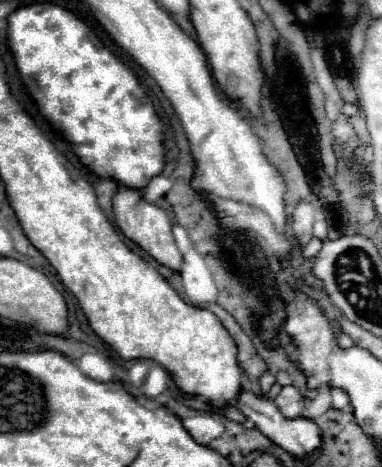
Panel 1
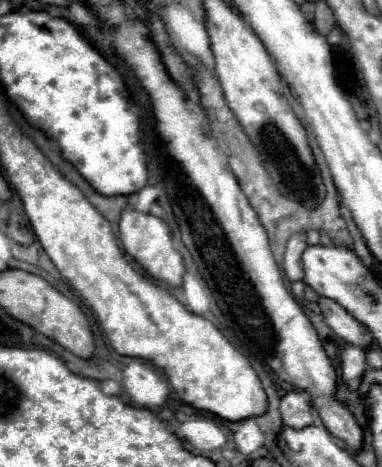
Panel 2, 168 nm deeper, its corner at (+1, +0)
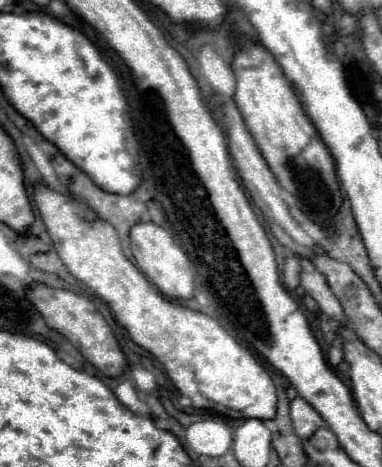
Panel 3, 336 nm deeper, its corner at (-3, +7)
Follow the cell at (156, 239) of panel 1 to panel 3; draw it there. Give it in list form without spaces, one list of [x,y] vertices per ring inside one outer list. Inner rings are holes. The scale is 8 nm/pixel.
[[[140,223],[130,233],[132,253],[138,269],[152,281],[160,293],[168,299],[192,299],[194,297],[194,267],[186,253],[174,243],[174,237],[154,223]]]

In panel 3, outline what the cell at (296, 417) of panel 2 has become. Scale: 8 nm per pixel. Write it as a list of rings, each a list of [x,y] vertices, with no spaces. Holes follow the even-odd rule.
[[[296,397],[290,403],[290,417],[292,417],[292,423],[294,423],[296,435],[302,441],[308,441],[314,435],[316,429],[324,427],[324,419],[318,417],[318,413],[302,397]]]

